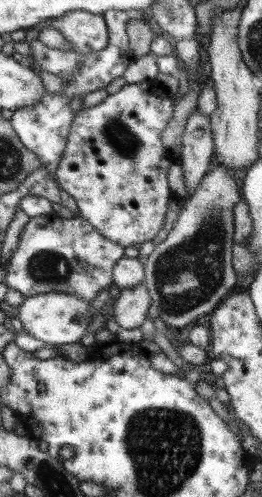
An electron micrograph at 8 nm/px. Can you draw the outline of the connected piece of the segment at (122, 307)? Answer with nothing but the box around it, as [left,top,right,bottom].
[110,279,151,329]

